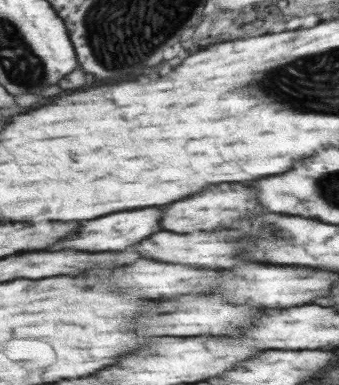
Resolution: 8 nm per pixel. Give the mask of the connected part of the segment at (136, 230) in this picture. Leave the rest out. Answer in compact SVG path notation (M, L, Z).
M160 208L110 214L106 218L98 218L98 220L86 222L84 230L80 234L76 234L76 238L68 238L68 242L64 242L64 246L60 246L60 250L68 250L68 248L98 250L98 252L126 250L126 248L130 248L130 246L134 246L134 244L138 244L138 242L154 236L160 230L160 218L162 218L162 210Z

